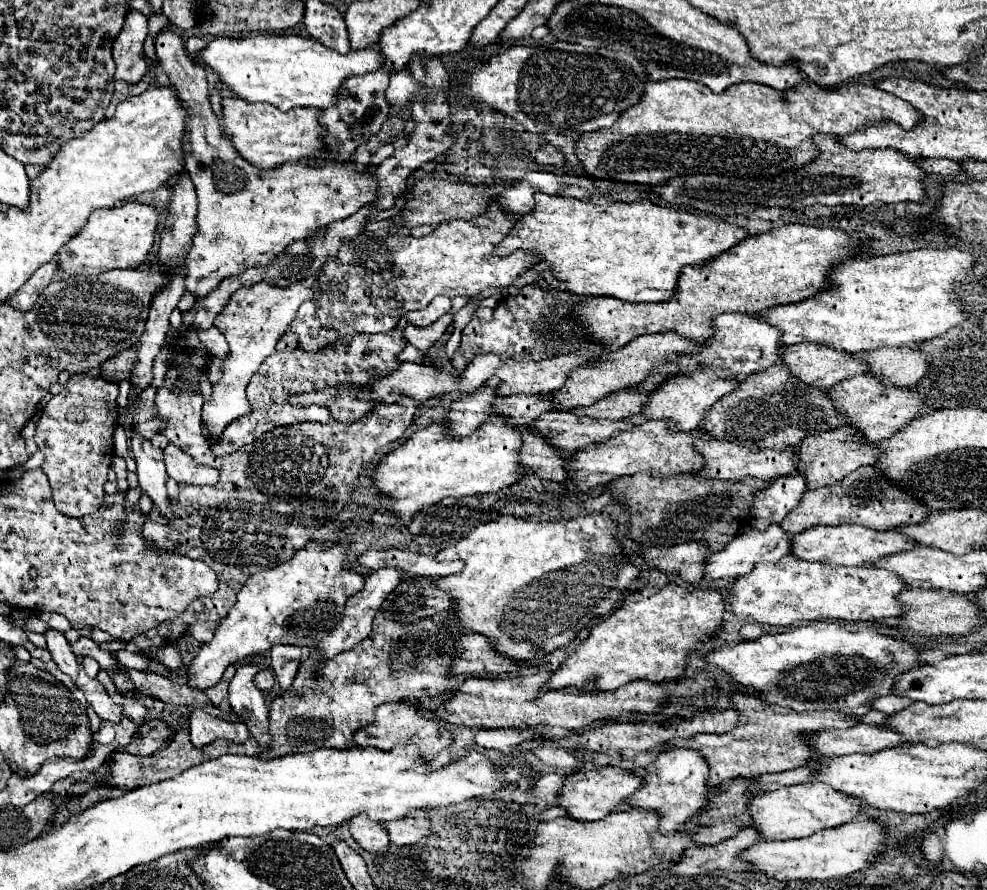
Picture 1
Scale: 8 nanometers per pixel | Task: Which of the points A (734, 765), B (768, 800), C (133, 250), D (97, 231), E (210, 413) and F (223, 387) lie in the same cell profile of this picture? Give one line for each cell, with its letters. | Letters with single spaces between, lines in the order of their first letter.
A
B
C D
E F

